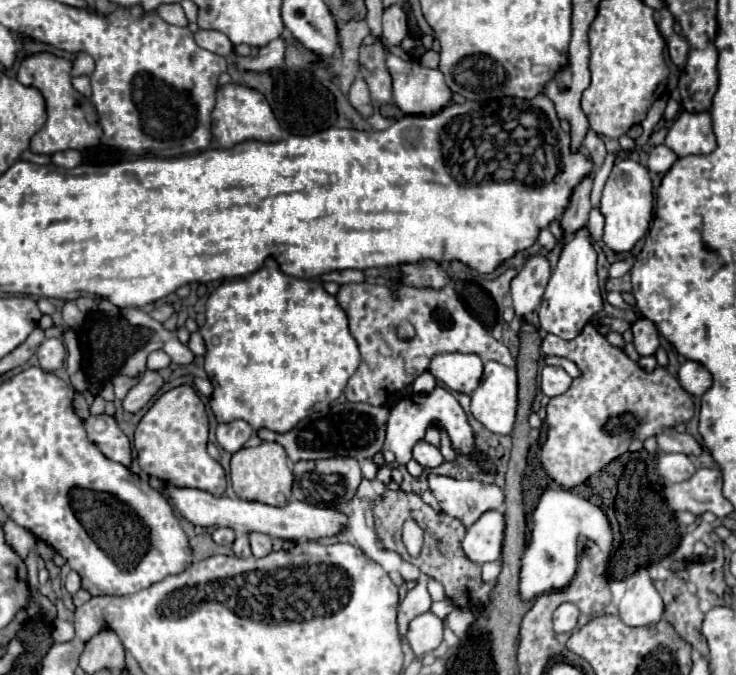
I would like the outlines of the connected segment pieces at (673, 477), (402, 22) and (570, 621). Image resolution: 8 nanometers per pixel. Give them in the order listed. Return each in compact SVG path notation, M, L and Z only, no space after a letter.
M660 454L656 460L656 470L666 482L688 480L696 472L692 460L686 454Z
M390 6L388 10L384 10L382 16L382 28L384 28L384 38L390 46L400 46L402 40L408 34L408 26L406 26L406 14L400 6Z
M566 602L566 604L560 604L556 610L554 610L554 632L570 632L576 628L576 622L578 622L578 614L580 610Z

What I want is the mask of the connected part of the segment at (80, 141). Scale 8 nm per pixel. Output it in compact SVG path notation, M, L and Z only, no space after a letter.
M38 52L32 56L26 56L18 68L16 80L38 88L46 98L46 112L48 120L42 126L40 132L36 132L30 140L30 150L36 154L54 154L60 150L84 150L98 146L100 142L100 126L96 124L96 108L92 108L90 98L82 96L78 90L74 90L70 82L70 70L72 62L66 58L60 58L50 52Z

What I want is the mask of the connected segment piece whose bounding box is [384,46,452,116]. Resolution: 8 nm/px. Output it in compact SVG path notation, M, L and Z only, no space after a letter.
M384 46L386 54L386 68L392 76L392 96L394 104L404 112L412 116L434 116L440 112L450 100L452 100L452 90L444 82L444 74L440 70L430 70L420 66L418 62L412 62L408 58L398 58Z

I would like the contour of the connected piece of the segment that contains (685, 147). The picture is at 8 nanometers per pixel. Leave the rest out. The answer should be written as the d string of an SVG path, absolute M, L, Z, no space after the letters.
M682 112L666 134L664 144L674 150L678 158L692 154L710 154L716 148L710 112Z

